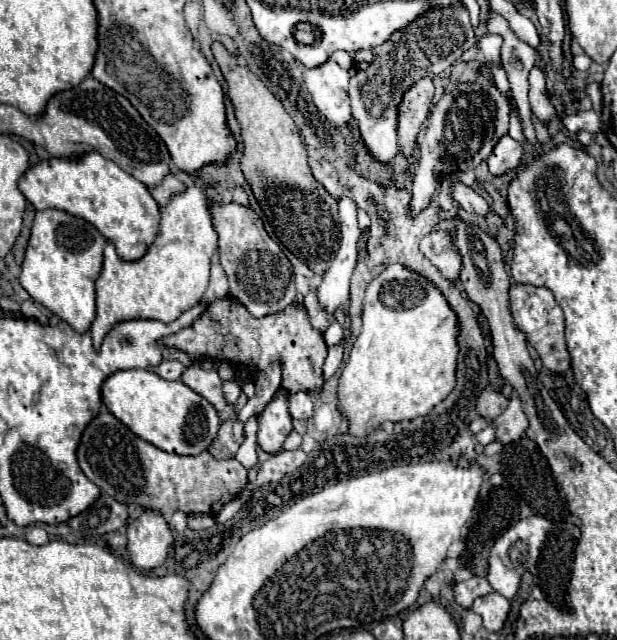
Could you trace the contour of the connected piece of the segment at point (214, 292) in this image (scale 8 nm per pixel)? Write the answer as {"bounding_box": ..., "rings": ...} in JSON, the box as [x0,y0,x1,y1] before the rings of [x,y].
{"bounding_box":[203,264,229,304],"rings":[[[215,264],[215,266],[211,266],[211,280],[209,280],[207,292],[203,296],[203,304],[211,304],[213,300],[227,298],[227,294],[229,294],[229,284],[227,284],[225,272],[221,270],[219,264]]]}

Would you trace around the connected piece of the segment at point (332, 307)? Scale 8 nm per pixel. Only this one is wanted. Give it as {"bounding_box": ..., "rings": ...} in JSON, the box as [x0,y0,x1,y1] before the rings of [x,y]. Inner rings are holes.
{"bounding_box":[317,198,361,314],"rings":[[[339,198],[341,220],[341,248],[317,288],[317,304],[327,314],[333,314],[349,298],[349,278],[357,262],[357,240],[361,230],[357,226],[357,204],[351,198]]]}

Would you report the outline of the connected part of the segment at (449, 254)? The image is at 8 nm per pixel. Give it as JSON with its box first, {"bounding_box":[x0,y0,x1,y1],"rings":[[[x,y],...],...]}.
{"bounding_box":[421,230,461,280],"rings":[[[433,230],[421,240],[421,252],[431,264],[439,268],[439,272],[449,278],[457,280],[461,270],[461,256],[455,252],[451,244],[451,234],[445,230]]]}

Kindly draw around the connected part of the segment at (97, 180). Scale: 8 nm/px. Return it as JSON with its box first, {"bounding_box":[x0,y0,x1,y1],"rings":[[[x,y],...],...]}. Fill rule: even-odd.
{"bounding_box":[19,154,159,262],"rings":[[[85,154],[85,158],[81,158],[81,162],[73,162],[73,160],[63,160],[63,158],[49,158],[39,162],[37,166],[31,166],[19,182],[19,190],[25,194],[25,198],[37,208],[37,210],[47,210],[47,208],[55,208],[55,210],[63,210],[69,212],[77,218],[83,218],[87,222],[91,222],[109,242],[115,244],[117,254],[121,260],[133,262],[139,260],[147,254],[149,246],[153,244],[155,236],[159,234],[159,206],[153,200],[151,192],[147,190],[147,186],[143,182],[137,182],[131,174],[125,174],[125,170],[121,170],[115,162],[109,162],[107,158],[103,158],[101,154]]]}

